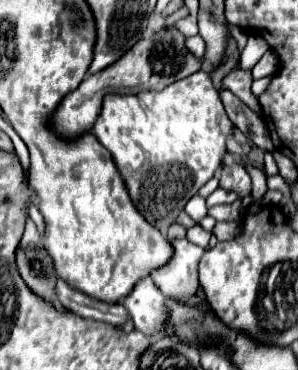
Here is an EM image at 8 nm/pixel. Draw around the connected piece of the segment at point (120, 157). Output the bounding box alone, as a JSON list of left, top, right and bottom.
[93,70,233,232]

